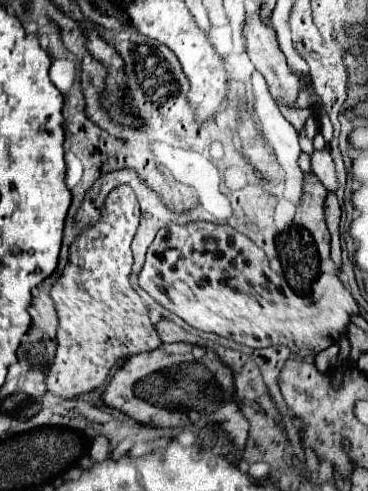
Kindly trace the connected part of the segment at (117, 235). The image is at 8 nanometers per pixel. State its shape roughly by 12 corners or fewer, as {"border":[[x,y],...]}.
{"border":[[122,184],[50,290],[56,398],[162,344],[128,282],[138,200]]}

